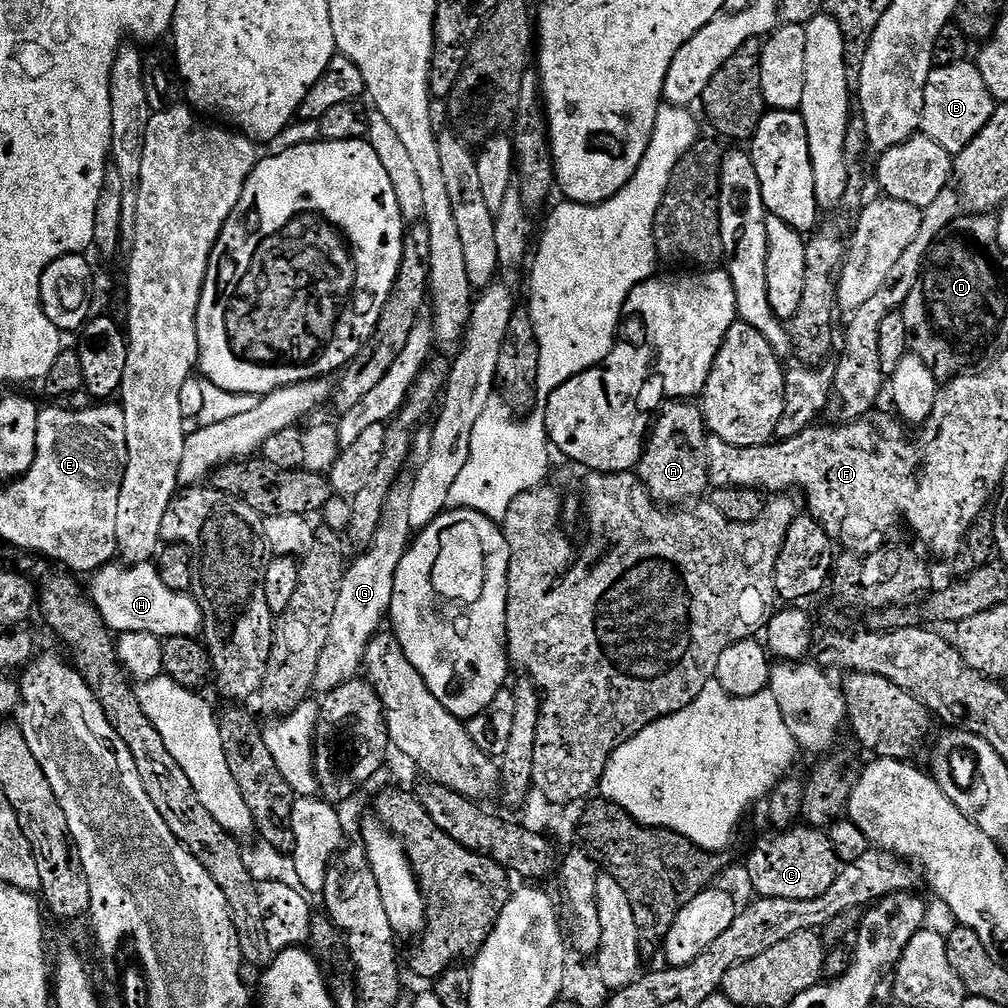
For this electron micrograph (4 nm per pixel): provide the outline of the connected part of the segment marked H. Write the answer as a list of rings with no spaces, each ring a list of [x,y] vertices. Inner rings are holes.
[[[113,562],[96,569],[92,580],[92,592],[90,588],[90,599],[99,610],[104,625],[113,634],[122,632],[149,632],[161,638],[172,636],[199,637],[204,627],[204,615],[200,609],[201,601],[195,595],[188,592],[175,592],[162,582],[160,569],[155,563],[133,564],[125,566],[123,563]]]

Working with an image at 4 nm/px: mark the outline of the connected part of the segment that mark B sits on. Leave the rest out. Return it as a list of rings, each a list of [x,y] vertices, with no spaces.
[[[965,62],[954,66],[933,67],[930,78],[926,82],[926,98],[922,106],[920,126],[923,135],[938,142],[942,150],[955,154],[970,146],[970,142],[979,134],[982,126],[990,122],[997,107],[998,102],[990,94],[975,63]]]

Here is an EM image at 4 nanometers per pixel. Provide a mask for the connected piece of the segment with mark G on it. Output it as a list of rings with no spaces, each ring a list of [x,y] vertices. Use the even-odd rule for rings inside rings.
[[[400,482],[392,487],[384,503],[384,513],[380,519],[378,530],[374,534],[374,542],[357,555],[360,557],[353,564],[351,561],[347,565],[334,618],[331,619],[330,636],[326,641],[325,649],[321,652],[321,658],[318,660],[315,685],[317,693],[330,693],[361,675],[368,644],[373,636],[381,631],[380,623],[383,620],[385,623],[392,607],[394,578],[410,543],[407,513],[409,498],[410,487]]]

